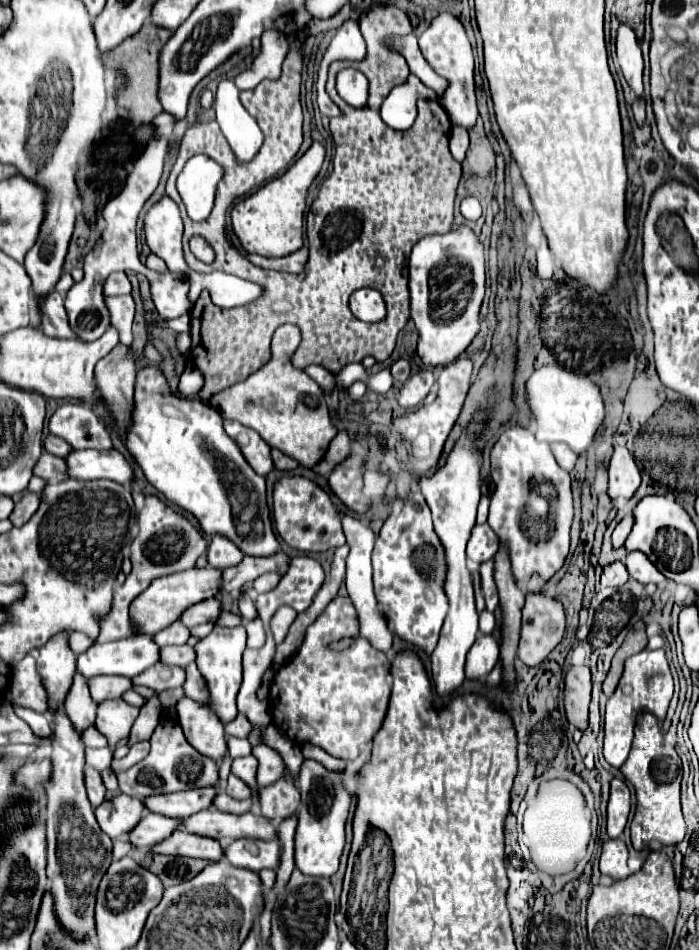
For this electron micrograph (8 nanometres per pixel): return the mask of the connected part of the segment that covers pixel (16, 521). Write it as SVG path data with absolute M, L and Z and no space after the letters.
M26 492L26 494L16 502L16 506L14 506L12 514L10 514L10 522L12 522L12 526L18 528L18 526L22 526L24 522L28 522L30 516L38 510L38 502L40 502L38 494L30 494L30 492Z

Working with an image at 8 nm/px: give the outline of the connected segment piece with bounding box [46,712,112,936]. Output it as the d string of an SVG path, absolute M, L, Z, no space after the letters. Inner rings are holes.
M64 712L54 714L54 734L52 734L52 780L50 786L46 786L48 794L48 878L52 882L54 890L54 902L58 902L58 920L62 926L70 926L70 930L78 930L78 934L96 934L94 930L94 894L98 888L98 882L102 880L102 874L108 870L112 852L108 852L110 844L102 842L102 830L94 818L92 806L86 798L84 788L84 744L80 734L74 730L72 722Z

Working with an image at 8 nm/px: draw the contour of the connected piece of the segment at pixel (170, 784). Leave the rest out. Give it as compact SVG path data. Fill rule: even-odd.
M162 720L156 726L154 738L152 738L152 748L146 760L140 764L132 766L126 772L118 774L120 790L128 796L134 798L146 798L154 794L168 794L168 792L178 792L178 790L192 790L192 788L206 788L214 786L218 782L218 766L216 762L210 762L210 758L202 758L188 740L184 738L184 732L178 722L172 720Z

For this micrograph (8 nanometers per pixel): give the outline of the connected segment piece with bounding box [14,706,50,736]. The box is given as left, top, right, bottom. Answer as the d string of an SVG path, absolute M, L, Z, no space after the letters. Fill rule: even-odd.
M14 706L14 712L18 718L22 718L24 722L28 722L34 730L34 734L42 734L46 736L50 732L50 724L48 724L48 716L44 714L38 714L34 710L28 710L28 708L22 708L22 706Z

